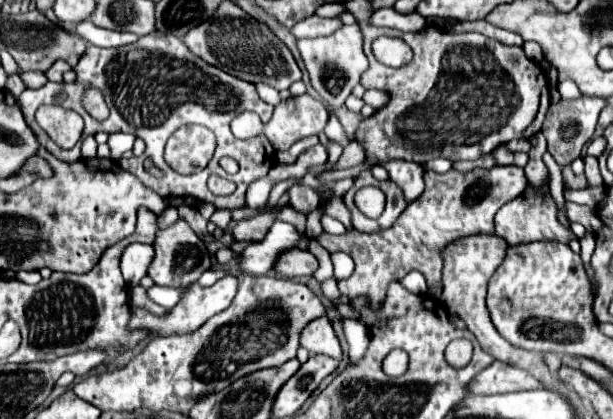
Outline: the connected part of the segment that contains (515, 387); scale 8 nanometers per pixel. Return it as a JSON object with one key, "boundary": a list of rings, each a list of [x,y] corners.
{"boundary":[[[493,362],[467,386],[471,394],[505,394],[535,388],[539,388],[539,382],[529,372],[523,372],[521,368],[511,368],[503,362]]]}

